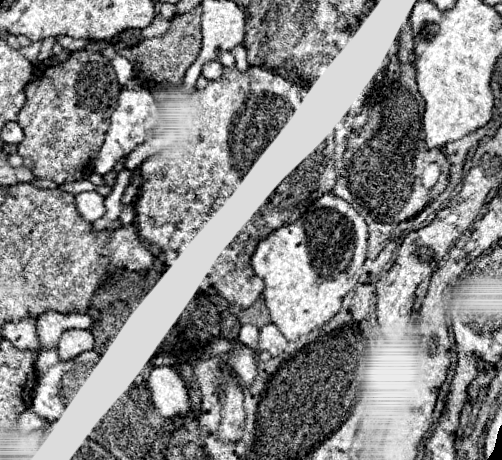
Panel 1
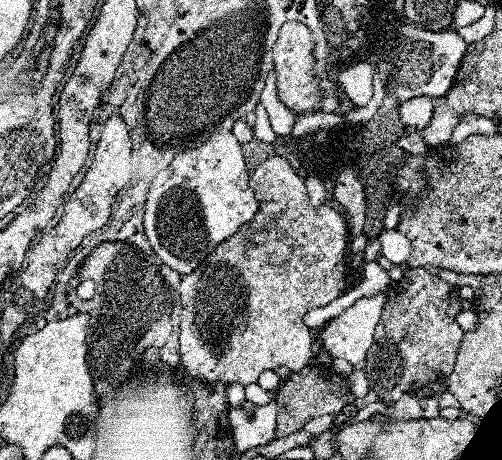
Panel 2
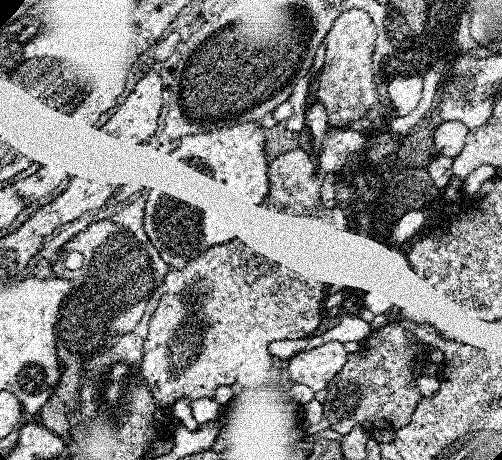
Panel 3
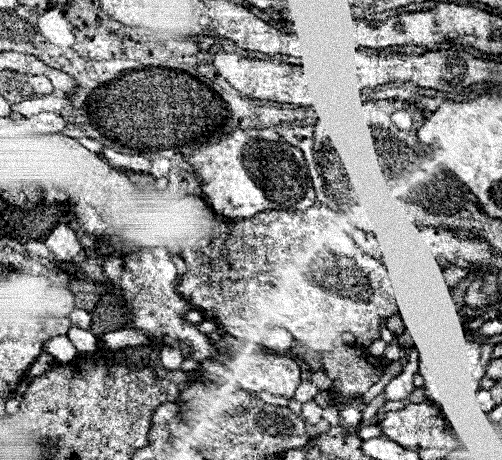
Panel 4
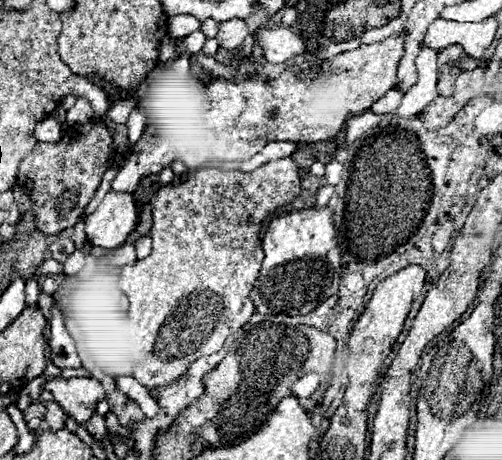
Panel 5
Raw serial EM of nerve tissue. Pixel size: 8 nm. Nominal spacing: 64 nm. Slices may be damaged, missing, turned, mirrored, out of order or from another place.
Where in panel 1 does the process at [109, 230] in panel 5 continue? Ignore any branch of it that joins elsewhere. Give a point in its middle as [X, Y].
[135, 116]

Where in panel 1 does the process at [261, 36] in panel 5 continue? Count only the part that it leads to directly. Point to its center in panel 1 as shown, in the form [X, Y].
[169, 396]

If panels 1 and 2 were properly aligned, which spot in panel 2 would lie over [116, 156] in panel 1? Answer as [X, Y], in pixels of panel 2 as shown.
[368, 297]

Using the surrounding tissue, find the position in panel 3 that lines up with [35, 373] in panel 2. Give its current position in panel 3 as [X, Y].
[1, 323]

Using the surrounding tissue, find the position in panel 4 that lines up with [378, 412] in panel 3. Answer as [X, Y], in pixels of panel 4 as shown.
[261, 454]

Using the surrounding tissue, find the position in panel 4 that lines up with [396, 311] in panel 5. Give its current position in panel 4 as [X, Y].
[266, 70]

